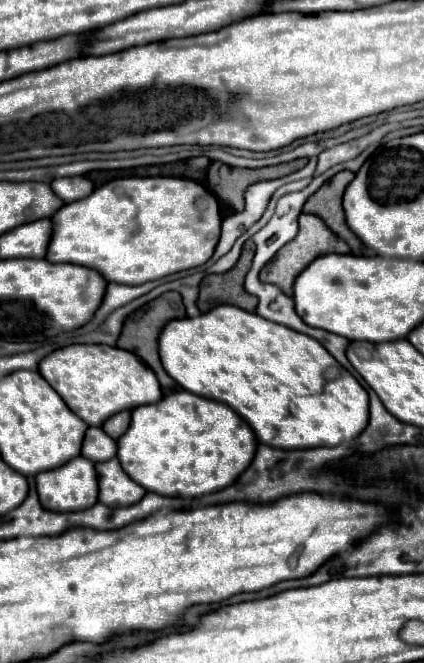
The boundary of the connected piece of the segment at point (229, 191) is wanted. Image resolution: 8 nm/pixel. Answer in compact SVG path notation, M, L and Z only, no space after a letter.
M299 158L279 166L267 166L261 170L241 170L241 168L229 168L221 162L211 162L207 172L207 182L219 200L223 200L225 204L229 204L233 210L239 212L245 206L243 192L247 190L247 186L267 178L287 176L295 170L301 170L305 164L307 164L307 158Z

